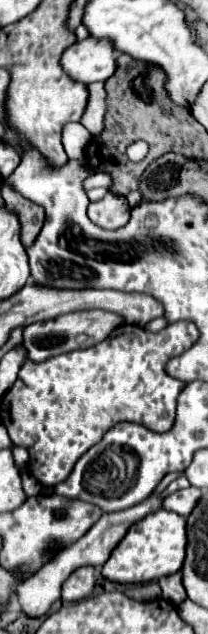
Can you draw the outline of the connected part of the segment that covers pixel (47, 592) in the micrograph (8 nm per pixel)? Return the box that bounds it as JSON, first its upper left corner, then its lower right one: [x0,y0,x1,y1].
[16,475,190,617]

